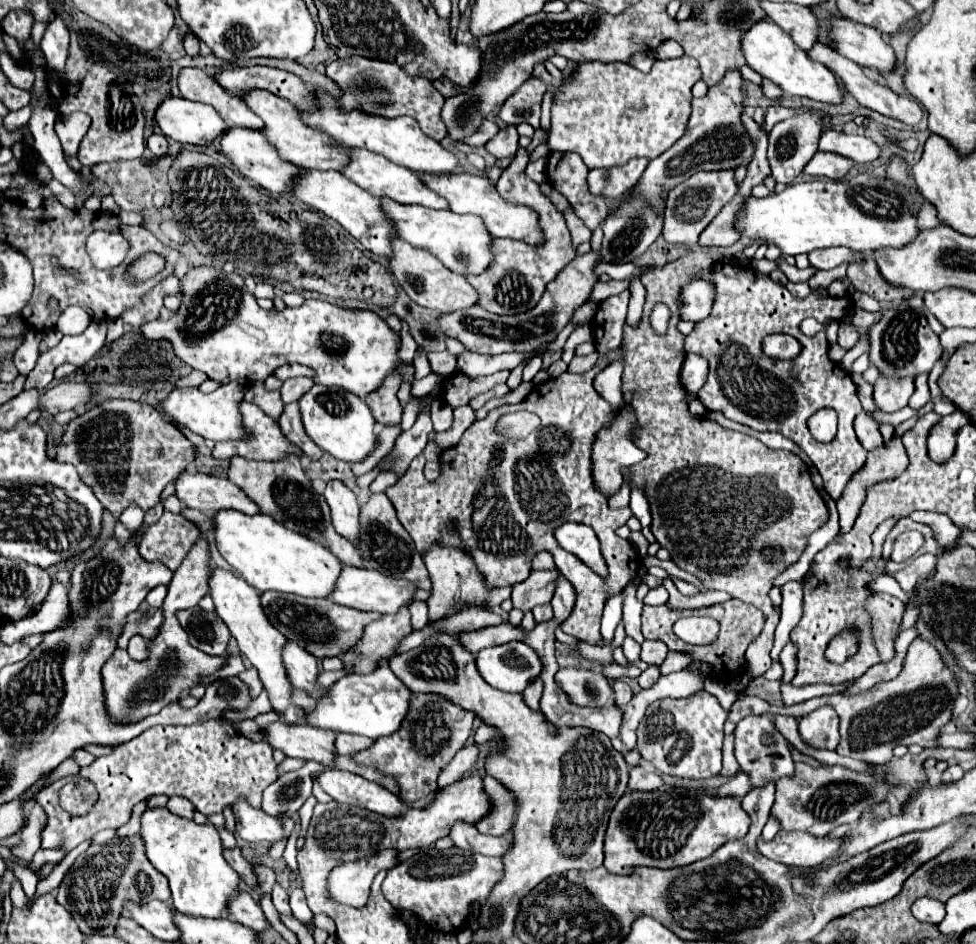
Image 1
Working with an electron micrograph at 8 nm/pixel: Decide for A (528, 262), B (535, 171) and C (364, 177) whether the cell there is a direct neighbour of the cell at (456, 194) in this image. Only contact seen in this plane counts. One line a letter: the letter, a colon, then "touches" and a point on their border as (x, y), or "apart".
A: touches (521, 205)
B: apart
C: touches (432, 190)

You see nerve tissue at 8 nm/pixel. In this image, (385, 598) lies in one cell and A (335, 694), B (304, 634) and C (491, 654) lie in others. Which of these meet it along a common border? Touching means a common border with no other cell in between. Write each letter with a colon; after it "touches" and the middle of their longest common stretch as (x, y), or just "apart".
A: apart
B: touches (353, 607)
C: apart

